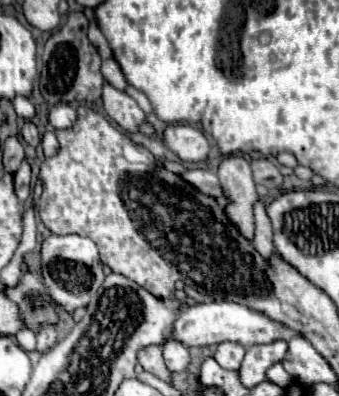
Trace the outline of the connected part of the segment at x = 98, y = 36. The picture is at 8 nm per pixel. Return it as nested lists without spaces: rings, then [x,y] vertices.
[[[94,21],[90,23],[90,29],[88,29],[88,37],[90,37],[90,41],[94,43],[94,47],[96,47],[96,51],[100,53],[100,57],[102,57],[102,59],[110,59],[110,57],[112,57],[110,45],[108,45],[106,37],[102,35],[102,31],[98,29],[98,25],[96,25]]]

